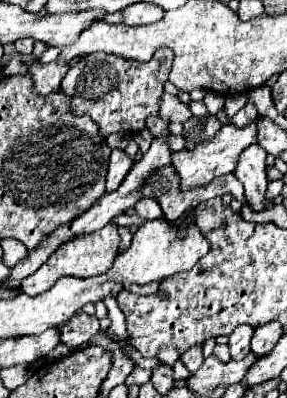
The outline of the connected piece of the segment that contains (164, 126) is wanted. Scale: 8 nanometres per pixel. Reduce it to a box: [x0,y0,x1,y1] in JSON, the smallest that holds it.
[146,116,168,136]

